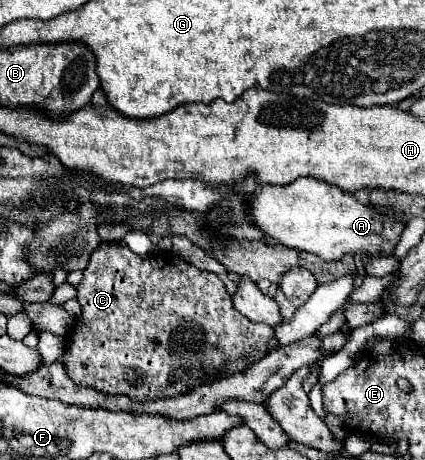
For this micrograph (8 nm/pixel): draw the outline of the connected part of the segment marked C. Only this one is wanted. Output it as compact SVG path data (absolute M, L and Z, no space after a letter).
M105 242L91 254L83 280L75 288L81 316L69 336L69 354L65 344L63 366L73 382L107 396L129 396L133 402L175 398L189 392L197 378L215 376L227 362L257 362L279 346L273 328L253 324L233 308L233 300L217 274L199 270L173 252L143 258L131 252L125 242Z

